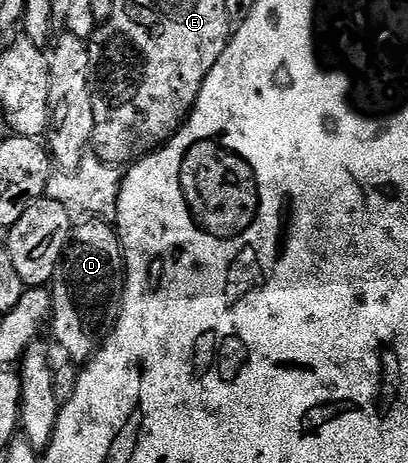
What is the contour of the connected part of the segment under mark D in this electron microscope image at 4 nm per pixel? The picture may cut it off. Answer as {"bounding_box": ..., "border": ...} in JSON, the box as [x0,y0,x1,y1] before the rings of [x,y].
{"bounding_box":[51,220,125,364],"border":[[[81,220],[73,227],[65,257],[51,283],[53,321],[51,334],[74,363],[84,364],[100,350],[117,326],[125,295],[125,253],[121,237],[105,220]]]}

